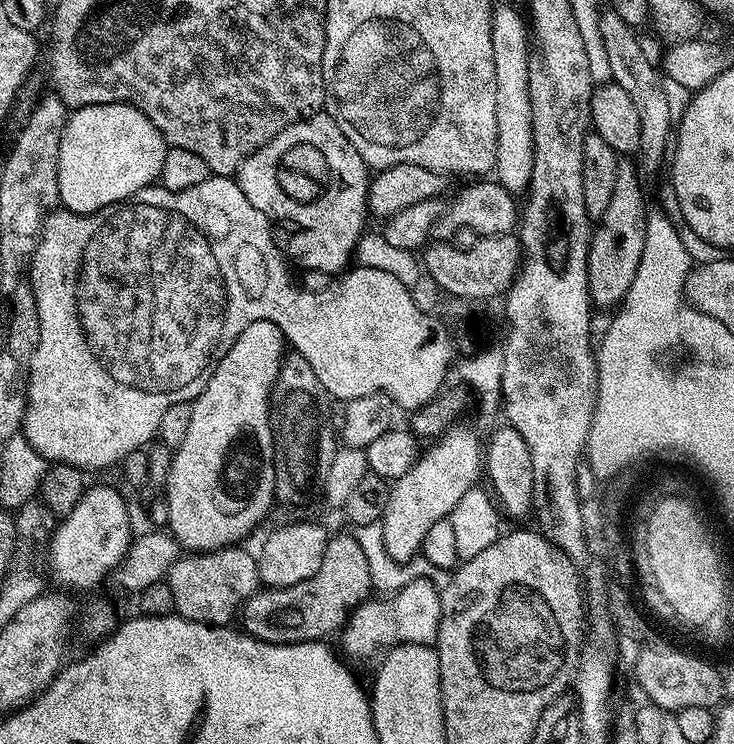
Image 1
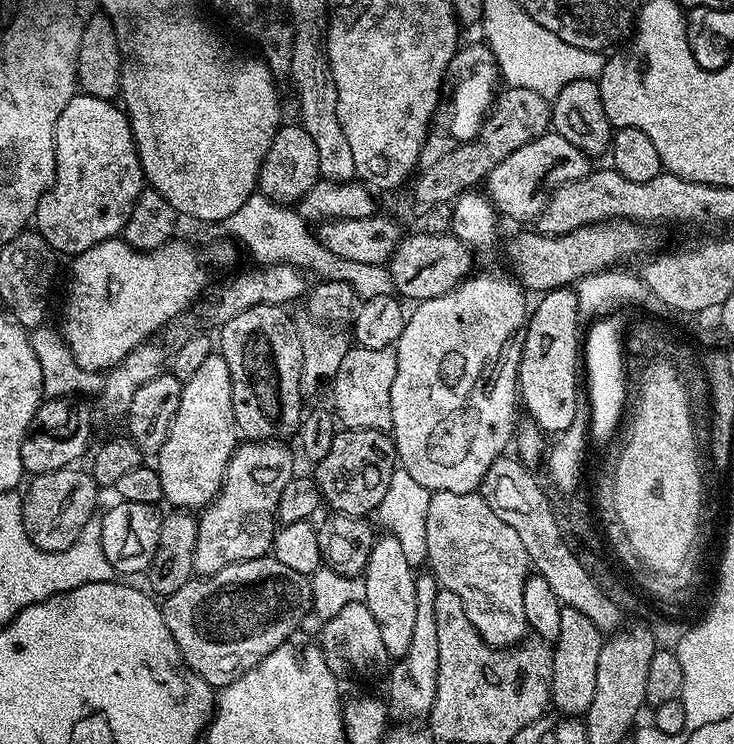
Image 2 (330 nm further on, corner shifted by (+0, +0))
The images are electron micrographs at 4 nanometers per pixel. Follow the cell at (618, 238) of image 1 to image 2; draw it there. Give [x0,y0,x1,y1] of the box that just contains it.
[518,288,587,434]

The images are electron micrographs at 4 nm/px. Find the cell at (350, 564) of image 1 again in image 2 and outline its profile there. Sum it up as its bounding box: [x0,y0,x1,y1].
[162,554,313,690]

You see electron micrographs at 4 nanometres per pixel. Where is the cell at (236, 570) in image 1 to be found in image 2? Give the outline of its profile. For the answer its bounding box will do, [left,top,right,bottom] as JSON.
[194,440,294,577]

